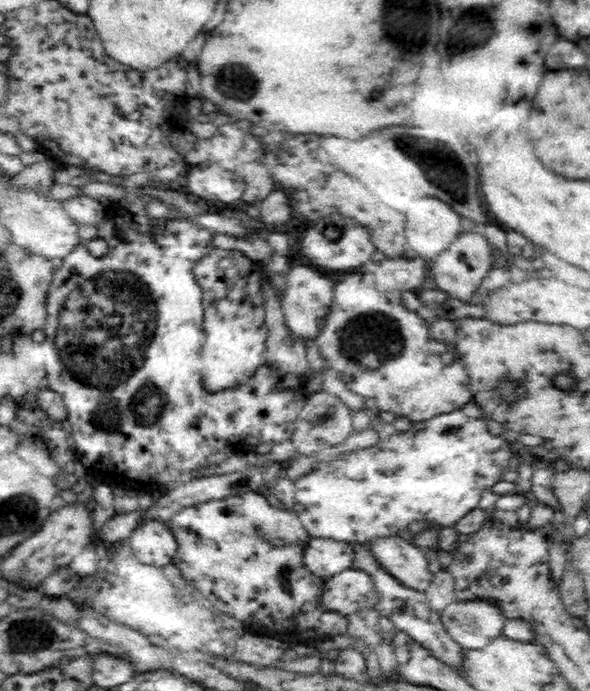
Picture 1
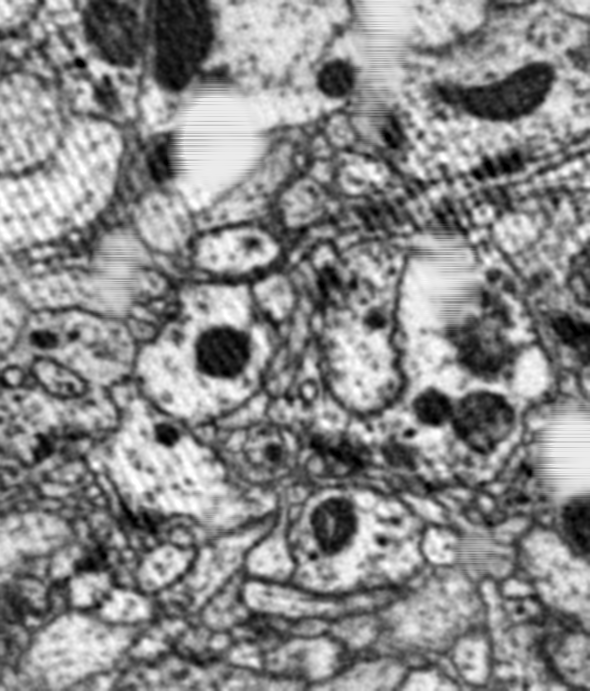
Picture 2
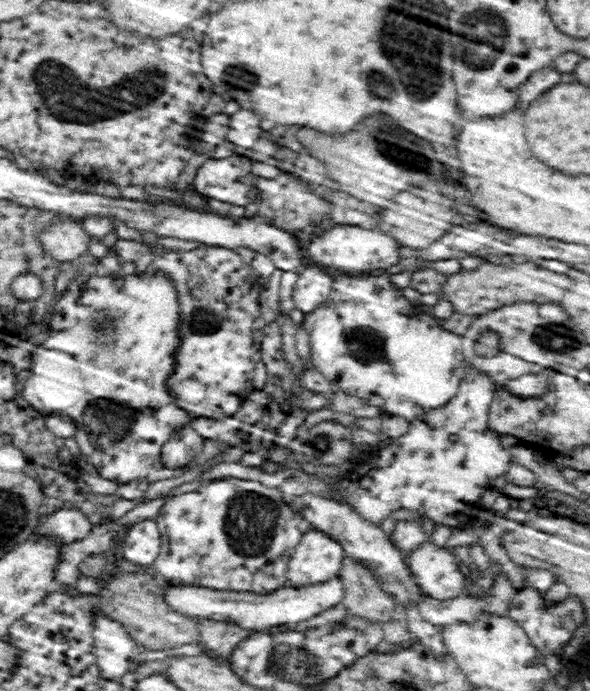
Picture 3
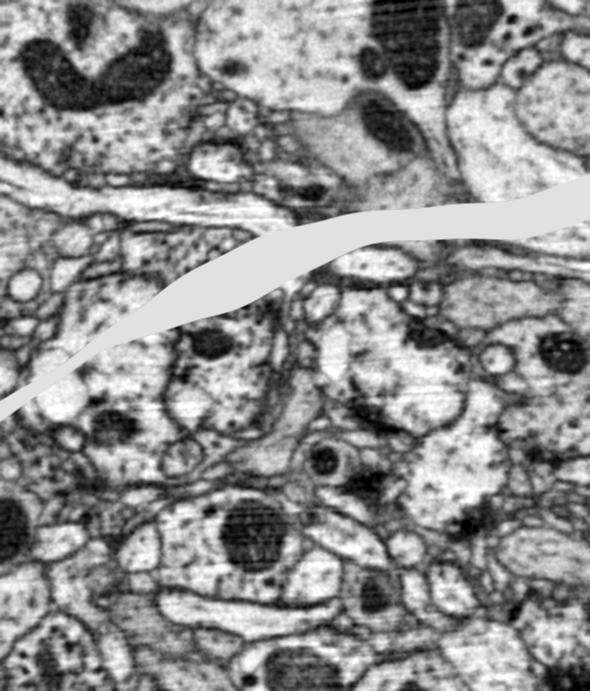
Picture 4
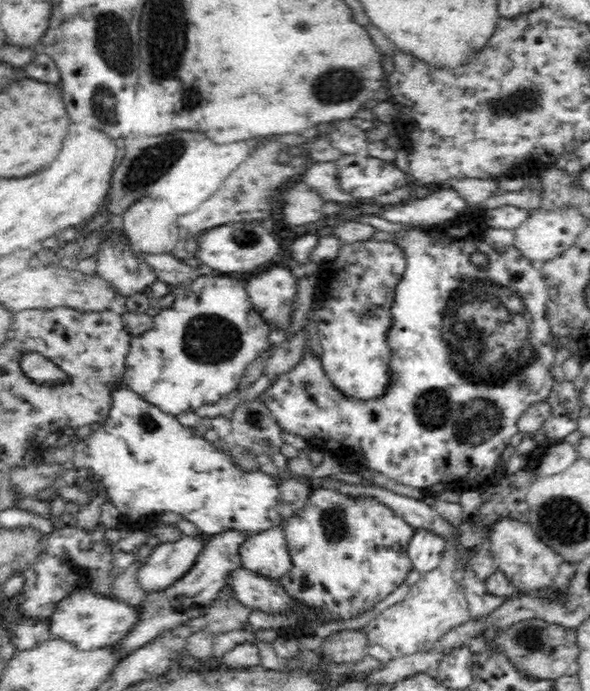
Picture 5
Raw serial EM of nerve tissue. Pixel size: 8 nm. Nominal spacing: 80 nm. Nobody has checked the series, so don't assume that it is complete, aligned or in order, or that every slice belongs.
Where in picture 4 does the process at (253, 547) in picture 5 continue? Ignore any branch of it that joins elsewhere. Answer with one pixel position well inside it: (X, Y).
(318, 576)

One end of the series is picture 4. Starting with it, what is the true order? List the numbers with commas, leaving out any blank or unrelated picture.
4, 3, 2, 5, 1

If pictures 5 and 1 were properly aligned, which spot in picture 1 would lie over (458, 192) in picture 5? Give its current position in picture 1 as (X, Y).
(135, 192)

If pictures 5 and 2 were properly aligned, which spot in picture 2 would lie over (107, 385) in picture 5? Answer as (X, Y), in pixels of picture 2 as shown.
(118, 392)

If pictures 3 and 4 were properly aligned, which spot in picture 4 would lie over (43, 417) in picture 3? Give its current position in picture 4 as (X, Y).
(46, 426)

